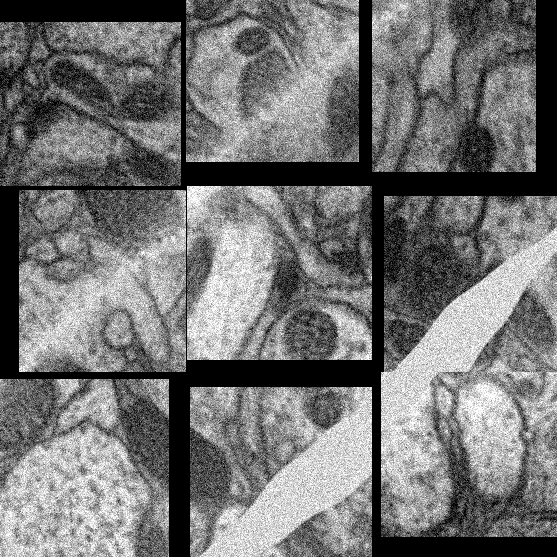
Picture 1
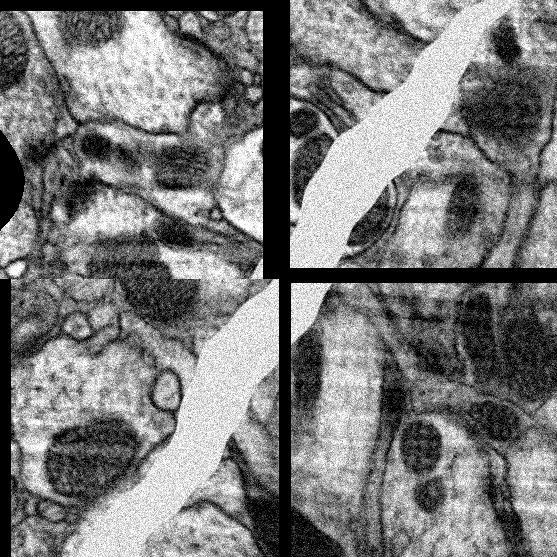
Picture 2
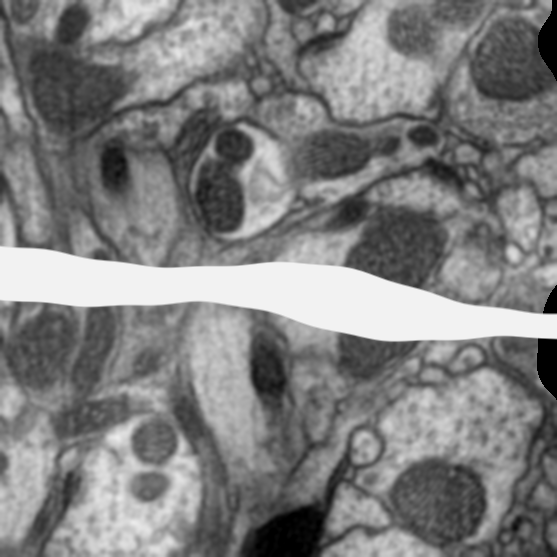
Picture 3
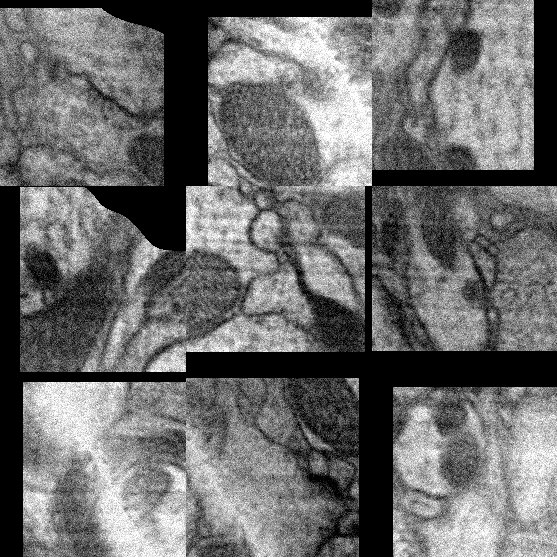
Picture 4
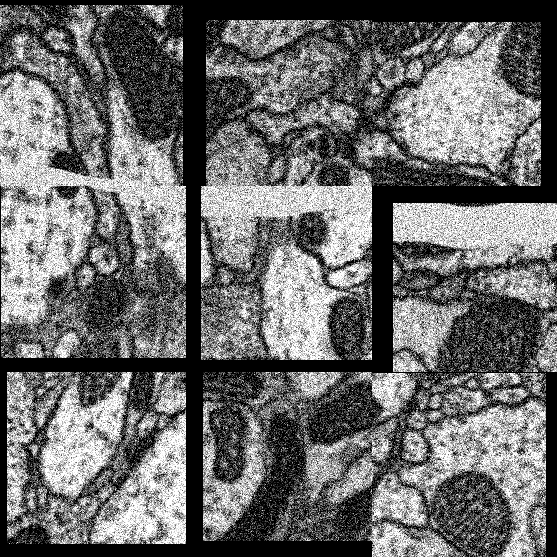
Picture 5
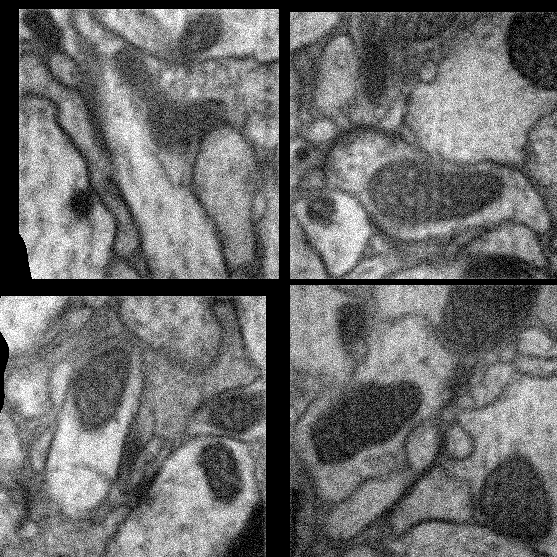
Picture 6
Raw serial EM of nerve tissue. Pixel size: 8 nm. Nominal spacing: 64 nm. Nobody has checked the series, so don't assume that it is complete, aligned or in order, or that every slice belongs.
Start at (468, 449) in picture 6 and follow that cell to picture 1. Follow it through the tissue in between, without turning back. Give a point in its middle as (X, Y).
(118, 333)

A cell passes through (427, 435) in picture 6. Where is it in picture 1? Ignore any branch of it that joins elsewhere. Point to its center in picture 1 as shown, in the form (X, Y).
(167, 280)

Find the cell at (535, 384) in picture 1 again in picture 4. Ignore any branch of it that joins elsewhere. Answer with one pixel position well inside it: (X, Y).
(483, 262)

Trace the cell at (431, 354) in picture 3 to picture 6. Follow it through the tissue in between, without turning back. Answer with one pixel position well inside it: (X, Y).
(533, 341)

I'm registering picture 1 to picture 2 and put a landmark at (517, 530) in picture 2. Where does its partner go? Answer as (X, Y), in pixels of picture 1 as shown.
(464, 463)

